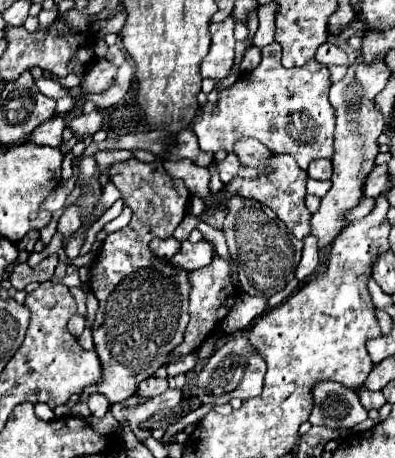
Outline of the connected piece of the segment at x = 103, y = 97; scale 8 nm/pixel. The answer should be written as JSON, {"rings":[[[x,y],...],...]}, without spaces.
{"rings":[[[131,63],[122,64],[117,69],[117,77],[115,82],[111,84],[111,88],[105,92],[99,92],[99,94],[89,94],[87,100],[91,100],[95,104],[95,108],[99,108],[99,110],[117,104],[130,89],[133,80],[133,68],[134,66]]]}

